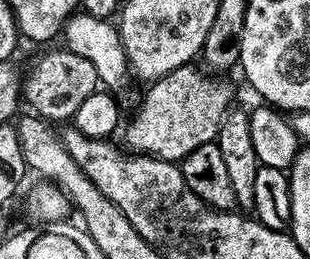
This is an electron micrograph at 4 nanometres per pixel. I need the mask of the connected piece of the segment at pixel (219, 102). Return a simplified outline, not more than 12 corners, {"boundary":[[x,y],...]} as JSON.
{"boundary":[[187,63],[146,87],[130,153],[179,162],[216,141],[234,103]]}

